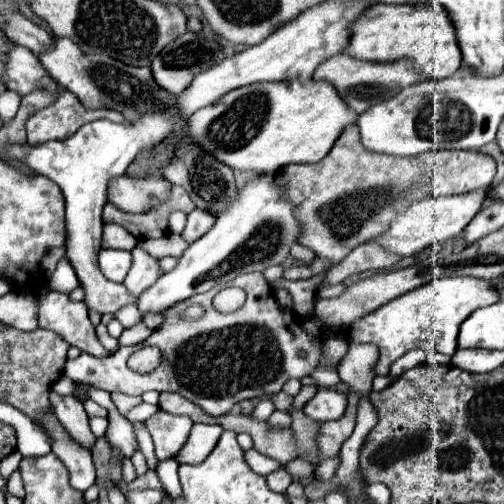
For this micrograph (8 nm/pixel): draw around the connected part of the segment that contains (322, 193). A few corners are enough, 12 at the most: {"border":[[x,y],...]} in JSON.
{"border":[[356,126],[286,182],[300,244],[328,260],[412,202],[490,186],[476,150],[386,156]]}

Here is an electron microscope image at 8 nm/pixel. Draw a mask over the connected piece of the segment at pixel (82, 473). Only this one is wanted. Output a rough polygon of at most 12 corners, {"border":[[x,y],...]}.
{"border":[[54,408],[40,418],[52,434],[54,454],[70,470],[70,484],[88,490],[96,482],[92,452],[72,440]]}

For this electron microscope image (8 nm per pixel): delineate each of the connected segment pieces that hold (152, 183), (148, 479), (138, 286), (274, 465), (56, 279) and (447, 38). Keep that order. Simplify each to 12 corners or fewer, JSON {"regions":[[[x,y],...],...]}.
{"regions":[[[164,178],[110,182],[108,202],[144,212],[168,198]],[[154,470],[139,478],[139,483],[116,484],[119,490],[164,490]],[[142,248],[132,250],[124,286],[140,296],[160,276],[160,264]],[[248,450],[246,462],[256,474],[268,476],[282,468],[258,450]],[[60,258],[50,278],[52,290],[72,292],[80,286],[68,258]],[[376,4],[352,26],[348,54],[412,58],[426,78],[462,64],[440,4]]]}

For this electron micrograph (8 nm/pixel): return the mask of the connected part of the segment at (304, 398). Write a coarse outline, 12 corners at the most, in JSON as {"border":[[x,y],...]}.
{"border":[[302,386],[292,408],[302,408],[316,394],[316,386]]}

